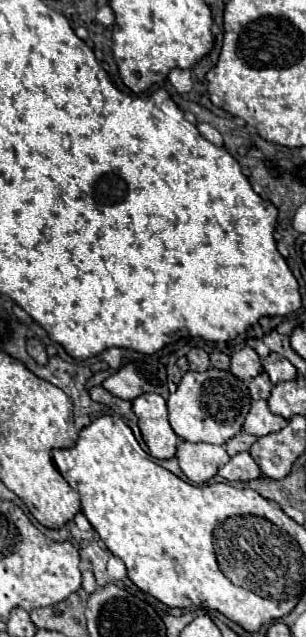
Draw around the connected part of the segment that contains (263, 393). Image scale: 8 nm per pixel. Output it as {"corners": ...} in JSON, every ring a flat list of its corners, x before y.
{"corners":[[259,373,259,375,249,383,251,399,269,399,271,389,273,389,273,383,271,383,271,379,269,379,267,373]]}

